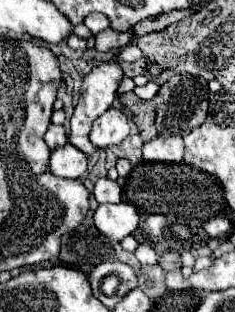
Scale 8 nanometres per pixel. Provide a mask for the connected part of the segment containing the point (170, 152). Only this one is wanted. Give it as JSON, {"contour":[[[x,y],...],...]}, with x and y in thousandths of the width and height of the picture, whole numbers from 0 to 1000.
{"contour":[[[668,436],[609,462],[609,513],[626,519],[728,519],[762,526],[779,513],[779,442],[770,436]]]}

